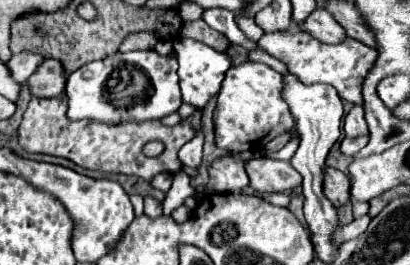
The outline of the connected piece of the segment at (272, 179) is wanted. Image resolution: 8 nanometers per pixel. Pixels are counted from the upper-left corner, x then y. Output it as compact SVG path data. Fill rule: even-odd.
M252 158L244 168L250 178L250 190L258 194L286 192L302 184L302 176L290 166L290 162L280 162L274 158Z

